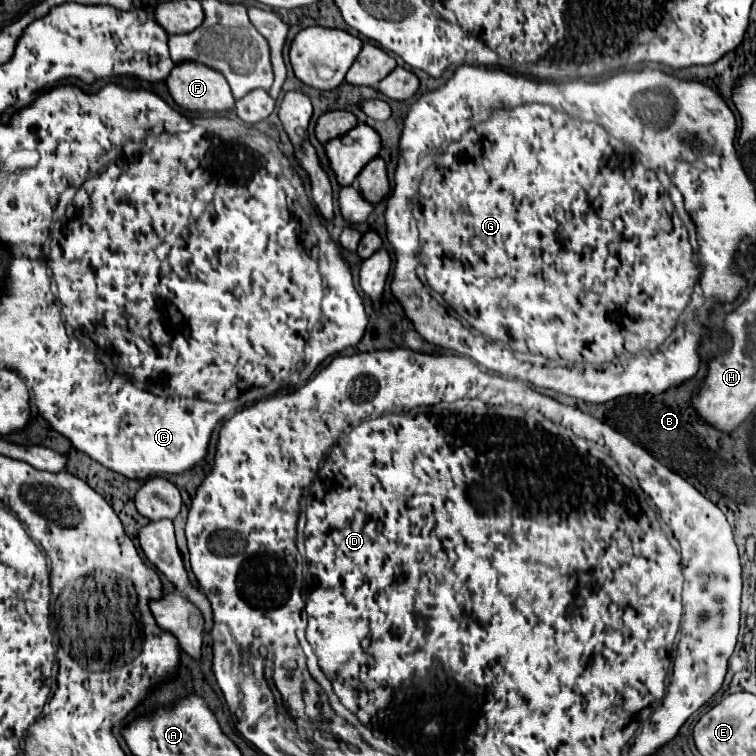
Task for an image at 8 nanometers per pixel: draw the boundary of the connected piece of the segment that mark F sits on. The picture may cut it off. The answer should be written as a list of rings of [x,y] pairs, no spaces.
[[[186,62],[176,66],[166,84],[170,96],[182,110],[210,114],[234,110],[234,98],[222,74],[202,64]]]

